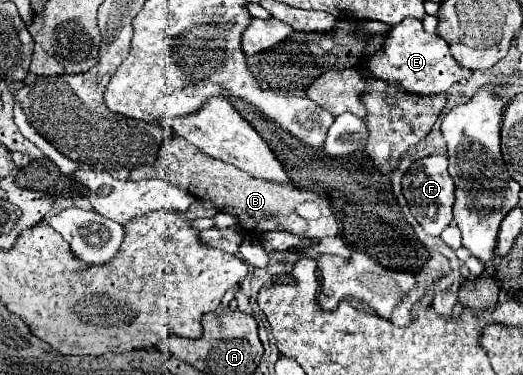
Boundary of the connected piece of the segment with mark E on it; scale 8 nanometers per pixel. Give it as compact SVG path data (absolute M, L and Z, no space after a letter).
M407 18L391 28L385 48L367 62L367 70L381 80L391 84L401 84L405 90L415 94L439 94L447 92L455 82L469 78L473 72L459 66L459 62L449 54L449 46L437 34L427 34L421 20Z

